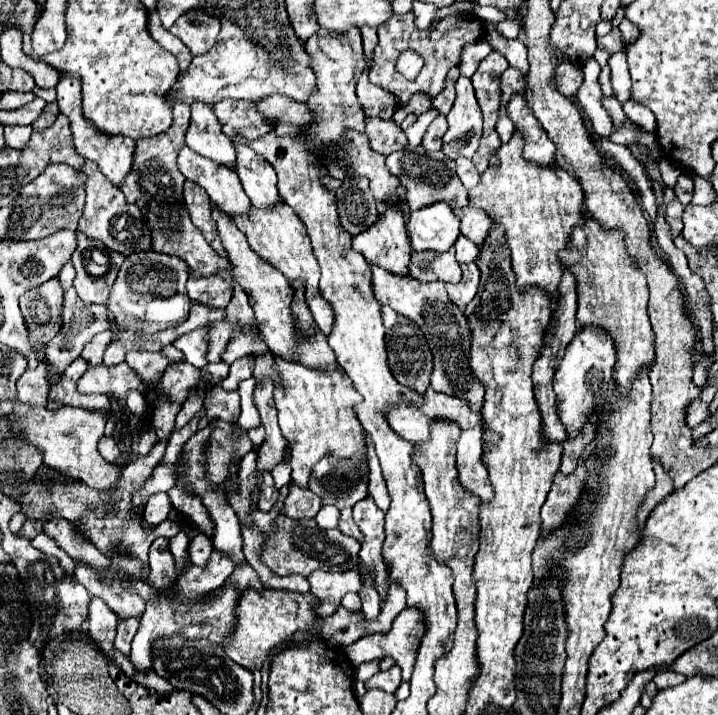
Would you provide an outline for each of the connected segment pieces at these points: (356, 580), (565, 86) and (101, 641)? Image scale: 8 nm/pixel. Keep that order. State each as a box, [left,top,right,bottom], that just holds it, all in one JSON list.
[[309,570,361,616],[554,55,583,97],[89,598,117,658]]

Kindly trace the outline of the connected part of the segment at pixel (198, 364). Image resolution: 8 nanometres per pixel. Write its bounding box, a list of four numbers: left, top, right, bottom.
[173,328,207,368]

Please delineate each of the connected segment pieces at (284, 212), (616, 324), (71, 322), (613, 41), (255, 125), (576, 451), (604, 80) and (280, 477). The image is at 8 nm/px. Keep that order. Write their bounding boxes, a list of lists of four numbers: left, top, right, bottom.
[[233,202,333,336],[559,216,653,386],[47,288,111,370],[597,28,625,52],[213,100,273,140],[561,424,595,474],[599,66,613,96],[271,461,291,491]]

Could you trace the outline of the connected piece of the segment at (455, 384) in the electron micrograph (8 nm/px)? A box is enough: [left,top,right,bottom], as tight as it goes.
[373,266,485,412]

